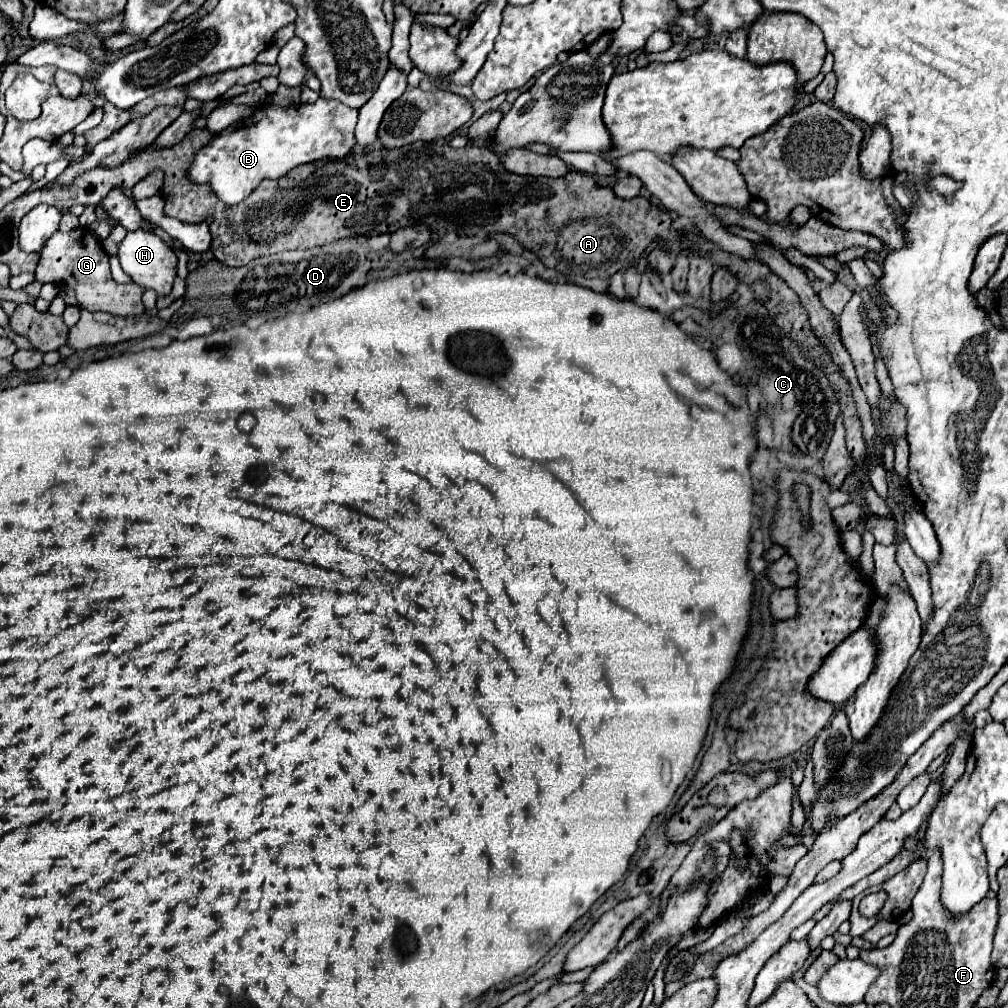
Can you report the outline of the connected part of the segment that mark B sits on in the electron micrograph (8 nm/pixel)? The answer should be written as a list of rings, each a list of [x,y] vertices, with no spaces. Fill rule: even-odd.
[[[318,99],[312,105],[300,103],[288,109],[260,105],[250,119],[224,129],[212,139],[212,143],[208,143],[208,147],[202,147],[196,153],[196,159],[192,163],[192,179],[196,179],[196,183],[208,183],[216,191],[220,201],[228,205],[236,205],[244,201],[264,179],[280,179],[290,169],[304,163],[312,163],[320,159],[344,159],[354,147],[356,119],[358,119],[356,109],[350,109],[348,105],[334,99]]]

